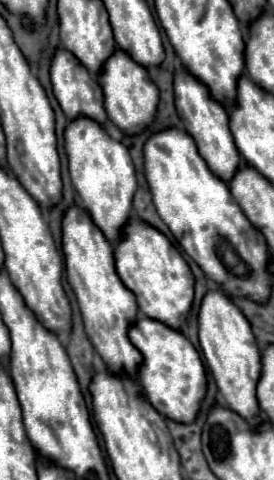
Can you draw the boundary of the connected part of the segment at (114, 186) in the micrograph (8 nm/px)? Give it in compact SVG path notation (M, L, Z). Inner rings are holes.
M78 116L66 126L64 148L68 154L70 178L82 200L82 206L88 210L94 224L104 232L104 236L110 242L116 242L120 226L124 226L124 222L130 218L132 196L136 192L136 174L128 148L108 136L102 124L88 116Z

